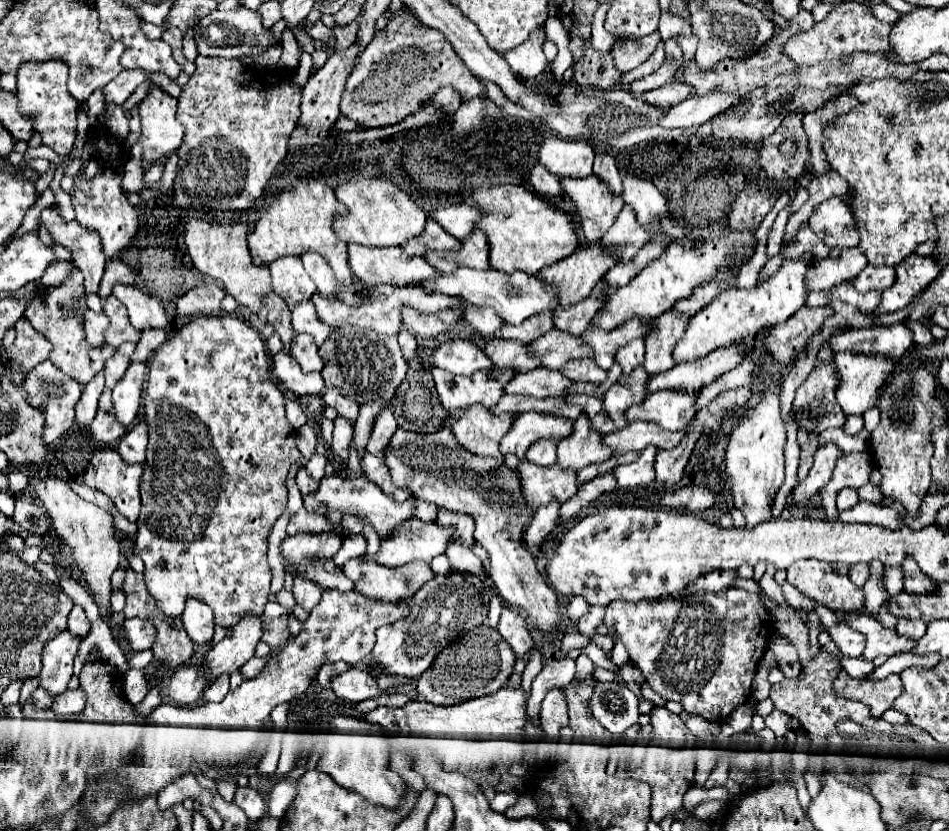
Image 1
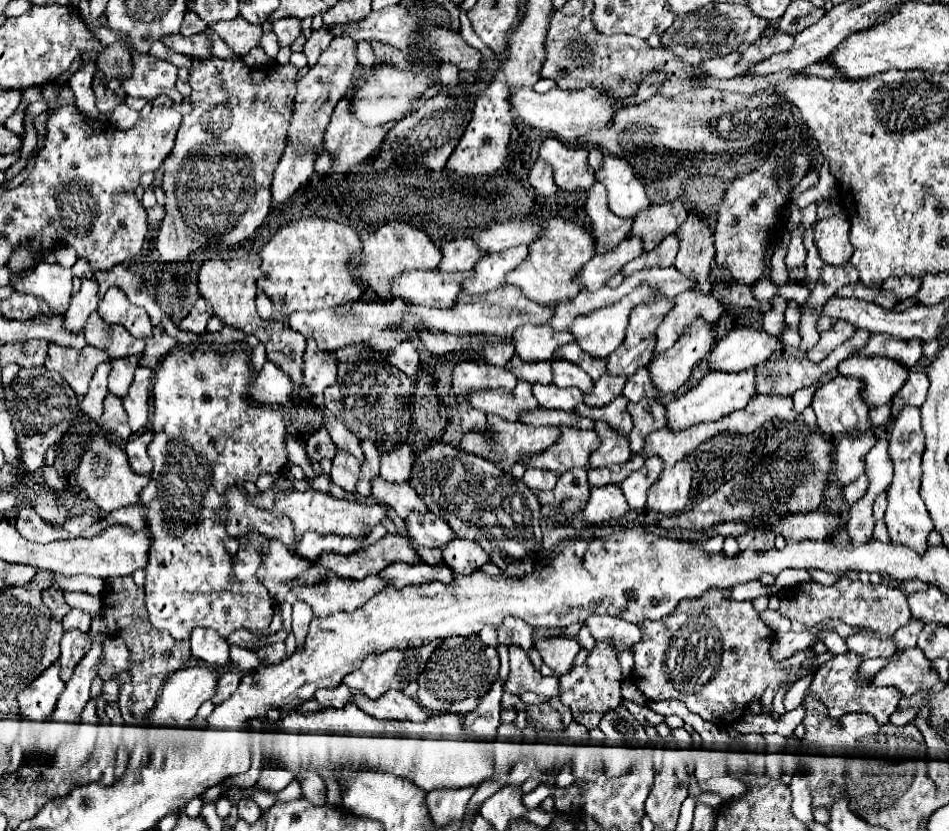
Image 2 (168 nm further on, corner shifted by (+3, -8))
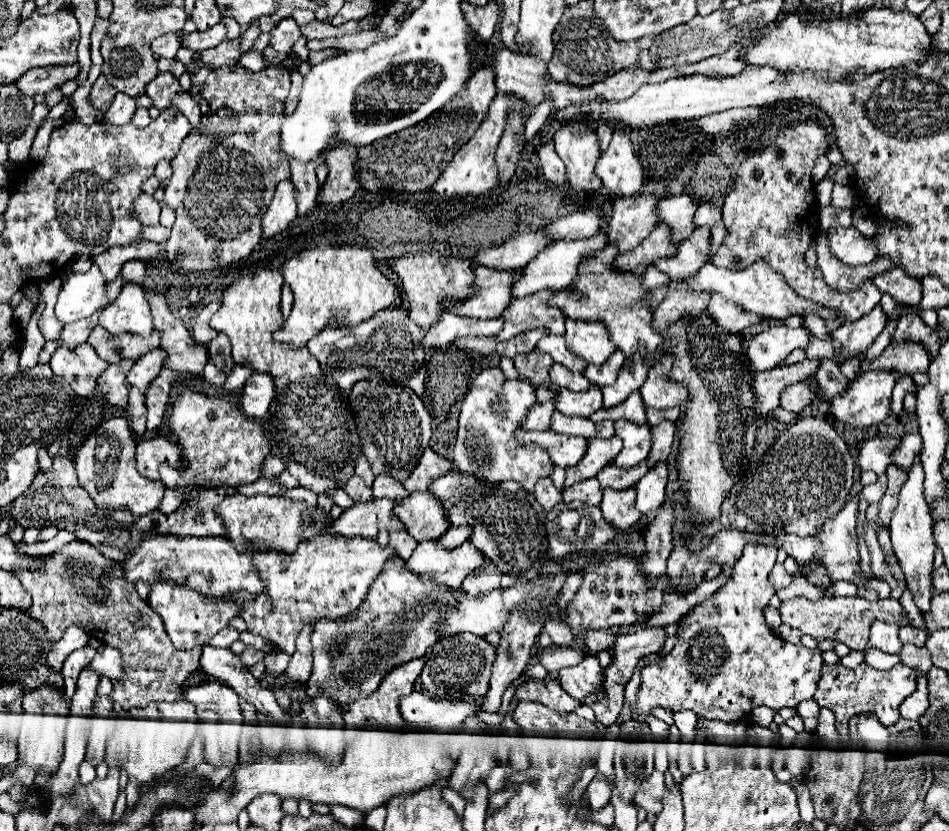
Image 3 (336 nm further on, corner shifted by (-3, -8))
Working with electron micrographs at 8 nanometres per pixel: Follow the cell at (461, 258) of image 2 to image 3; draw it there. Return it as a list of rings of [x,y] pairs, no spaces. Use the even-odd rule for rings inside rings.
[[[541,231],[521,233],[521,235],[505,241],[503,245],[493,245],[493,247],[487,247],[487,249],[479,249],[471,261],[473,261],[473,265],[493,267],[497,271],[519,269],[519,267],[527,265],[551,241],[553,239],[545,237]]]

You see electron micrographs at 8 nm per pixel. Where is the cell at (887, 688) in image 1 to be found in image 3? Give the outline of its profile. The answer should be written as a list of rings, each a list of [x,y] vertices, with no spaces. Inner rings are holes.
[[[865,661],[857,669],[847,669],[843,665],[823,665],[821,679],[817,683],[817,691],[813,699],[819,707],[829,707],[835,713],[837,723],[845,725],[853,715],[859,713],[875,713],[883,725],[895,725],[899,719],[899,705],[905,697],[909,697],[917,687],[917,673],[897,663],[887,671],[879,671],[869,667]]]

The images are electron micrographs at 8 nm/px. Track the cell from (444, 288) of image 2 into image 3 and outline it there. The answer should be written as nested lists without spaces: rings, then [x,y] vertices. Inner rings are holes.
[[[475,267],[473,271],[477,275],[477,295],[461,303],[461,307],[451,307],[451,313],[477,319],[495,319],[513,299],[513,271],[495,271],[487,267]]]

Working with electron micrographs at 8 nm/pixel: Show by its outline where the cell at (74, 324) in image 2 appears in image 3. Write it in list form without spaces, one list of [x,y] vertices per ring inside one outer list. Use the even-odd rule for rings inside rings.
[[[89,319],[73,323],[73,325],[65,325],[63,333],[60,335],[60,342],[73,350],[73,347],[77,347],[77,345],[87,341],[89,333],[91,333],[91,321]]]

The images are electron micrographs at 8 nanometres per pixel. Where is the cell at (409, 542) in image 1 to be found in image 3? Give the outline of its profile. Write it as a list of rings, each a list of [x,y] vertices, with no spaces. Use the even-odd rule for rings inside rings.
[[[321,531],[313,539],[303,541],[293,555],[281,557],[275,551],[255,553],[255,567],[259,569],[269,593],[263,593],[255,599],[245,591],[225,597],[237,601],[241,607],[239,617],[245,619],[251,633],[269,639],[281,651],[291,655],[295,651],[295,639],[303,623],[313,625],[319,617],[337,619],[353,613],[363,603],[363,597],[377,579],[385,561],[393,557],[397,557],[397,551],[391,545],[379,547],[375,539],[347,539]]]

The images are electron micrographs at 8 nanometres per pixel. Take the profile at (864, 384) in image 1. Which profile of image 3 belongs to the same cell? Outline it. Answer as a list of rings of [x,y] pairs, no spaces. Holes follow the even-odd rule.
[[[891,343],[877,359],[863,361],[863,371],[873,369],[885,369],[885,371],[897,371],[901,377],[913,375],[917,371],[927,373],[929,367],[929,355],[923,345],[919,343]]]

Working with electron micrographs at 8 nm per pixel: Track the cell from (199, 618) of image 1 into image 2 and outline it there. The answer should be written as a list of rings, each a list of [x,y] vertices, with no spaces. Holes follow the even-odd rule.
[[[195,629],[191,635],[191,653],[193,657],[205,661],[211,667],[223,667],[231,663],[229,643],[219,637],[217,631],[211,629]]]

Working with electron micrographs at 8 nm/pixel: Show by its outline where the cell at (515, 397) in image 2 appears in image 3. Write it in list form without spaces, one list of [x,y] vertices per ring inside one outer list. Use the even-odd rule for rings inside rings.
[[[537,387],[537,403],[529,409],[529,415],[525,417],[525,423],[521,423],[521,427],[525,429],[537,429],[537,431],[545,431],[551,425],[551,415],[555,411],[553,405],[553,391],[545,389],[545,387]]]

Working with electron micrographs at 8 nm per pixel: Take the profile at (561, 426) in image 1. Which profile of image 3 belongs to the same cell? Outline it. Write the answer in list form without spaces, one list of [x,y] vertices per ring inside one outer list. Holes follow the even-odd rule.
[[[617,435],[609,439],[589,439],[589,449],[585,451],[581,463],[577,463],[577,467],[565,469],[567,473],[565,487],[571,487],[581,479],[595,477],[619,451],[621,451],[621,439]]]

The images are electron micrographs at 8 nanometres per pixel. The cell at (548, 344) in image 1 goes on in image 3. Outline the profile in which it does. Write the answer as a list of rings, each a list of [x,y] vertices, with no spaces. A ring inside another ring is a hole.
[[[617,349],[601,367],[587,365],[583,375],[595,385],[611,385],[617,379],[617,371],[623,367],[623,363],[625,363],[625,355]]]

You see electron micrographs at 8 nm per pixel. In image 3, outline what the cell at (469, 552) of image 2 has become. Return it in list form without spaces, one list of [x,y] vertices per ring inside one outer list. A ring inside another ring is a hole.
[[[487,559],[485,565],[481,565],[473,575],[469,575],[465,581],[463,581],[463,591],[467,593],[473,593],[473,595],[481,595],[489,589],[497,589],[499,587],[499,579],[501,579],[501,573],[493,567],[493,563]]]

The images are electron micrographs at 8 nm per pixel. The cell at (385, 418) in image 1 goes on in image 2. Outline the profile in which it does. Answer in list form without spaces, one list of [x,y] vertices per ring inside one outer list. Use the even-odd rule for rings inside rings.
[[[407,443],[395,447],[393,451],[381,453],[381,479],[391,483],[409,483],[415,457],[417,451]]]

